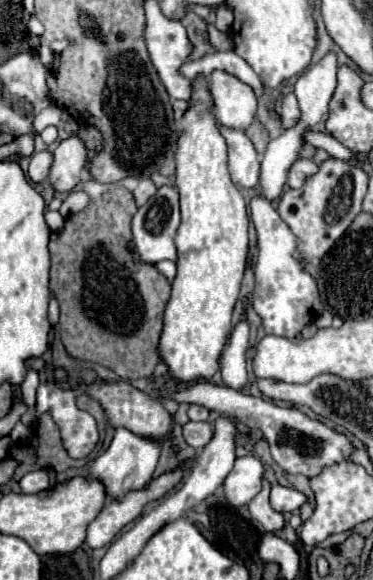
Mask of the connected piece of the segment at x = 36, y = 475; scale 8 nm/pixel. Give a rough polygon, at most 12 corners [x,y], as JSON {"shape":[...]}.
{"shape":[[45,470],[25,474],[19,486],[25,494],[49,490]]}

